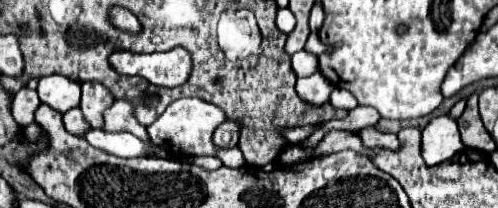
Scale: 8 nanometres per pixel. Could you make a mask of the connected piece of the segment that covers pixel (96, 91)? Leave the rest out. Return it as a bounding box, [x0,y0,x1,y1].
[80,84,114,128]

